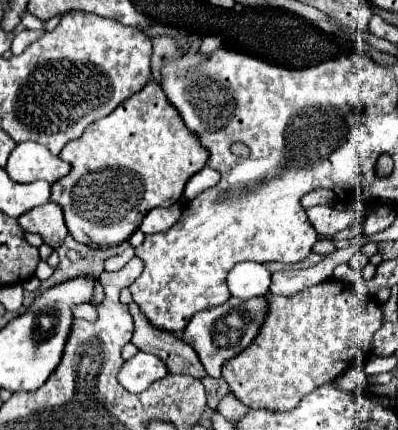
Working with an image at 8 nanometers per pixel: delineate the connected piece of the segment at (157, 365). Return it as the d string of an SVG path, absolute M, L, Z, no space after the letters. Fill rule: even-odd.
M139 351L123 365L119 373L119 383L131 393L139 393L147 389L153 381L163 379L167 373L167 367L163 367L163 361L157 355Z

